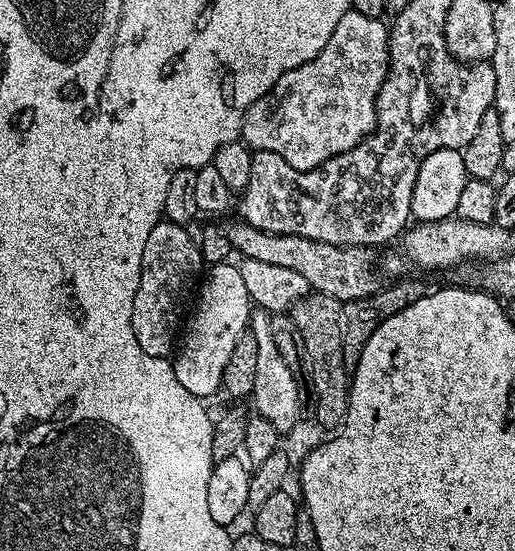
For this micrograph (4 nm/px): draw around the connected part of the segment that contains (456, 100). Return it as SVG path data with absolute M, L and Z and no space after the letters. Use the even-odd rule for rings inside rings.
M483 61L458 65L455 68L446 83L446 88L440 91L440 95L446 98L446 112L419 121L418 124L422 127L422 139L414 135L414 151L423 151L425 155L441 147L461 151L468 145L468 141L472 141L480 120L484 118L484 113L488 113L493 108L496 97L496 69L493 62Z

